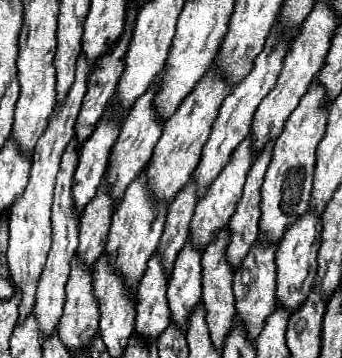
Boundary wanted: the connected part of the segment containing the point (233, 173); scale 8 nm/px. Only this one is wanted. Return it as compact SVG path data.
M248 135L246 141L242 141L242 143L238 145L238 149L232 153L230 163L218 173L218 177L216 177L216 179L210 183L210 187L206 189L206 197L198 199L198 205L196 205L192 223L190 223L190 237L192 237L194 245L198 245L200 249L204 249L204 247L212 241L212 235L214 235L218 229L222 229L222 227L228 225L228 221L230 221L230 217L232 217L232 213L234 213L234 209L236 209L236 203L238 203L238 199L240 199L240 195L242 195L242 187L244 187L246 175L248 175L248 171L250 171L250 167L252 167L254 153L256 153L254 149L250 149L250 141L254 141L252 135Z

